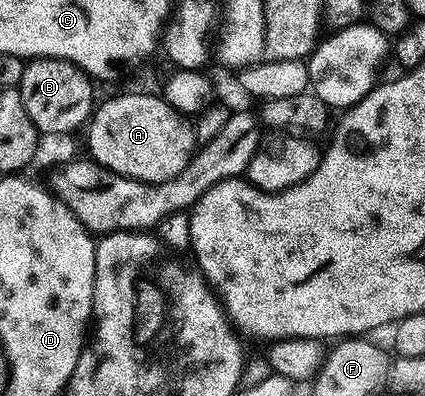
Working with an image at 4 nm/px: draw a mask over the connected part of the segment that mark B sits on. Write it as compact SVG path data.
M34 59L25 62L18 90L22 105L26 105L26 113L30 121L34 121L37 132L72 133L76 131L75 127L83 128L87 124L94 110L92 86L93 80L70 61Z

